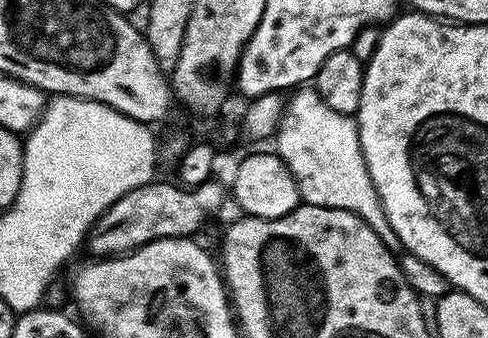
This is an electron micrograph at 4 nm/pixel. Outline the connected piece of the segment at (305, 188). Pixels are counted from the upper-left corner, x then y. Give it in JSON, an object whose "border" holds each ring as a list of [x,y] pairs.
{"border":[[[305,85],[288,96],[281,124],[275,134],[276,141],[276,154],[281,156],[292,173],[304,202],[355,213],[367,221],[371,229],[375,229],[379,241],[383,241],[389,251],[397,253],[402,250],[399,237],[395,229],[391,229],[391,221],[387,221],[387,213],[369,176],[354,116],[335,113],[335,109],[319,97],[317,90]]]}

